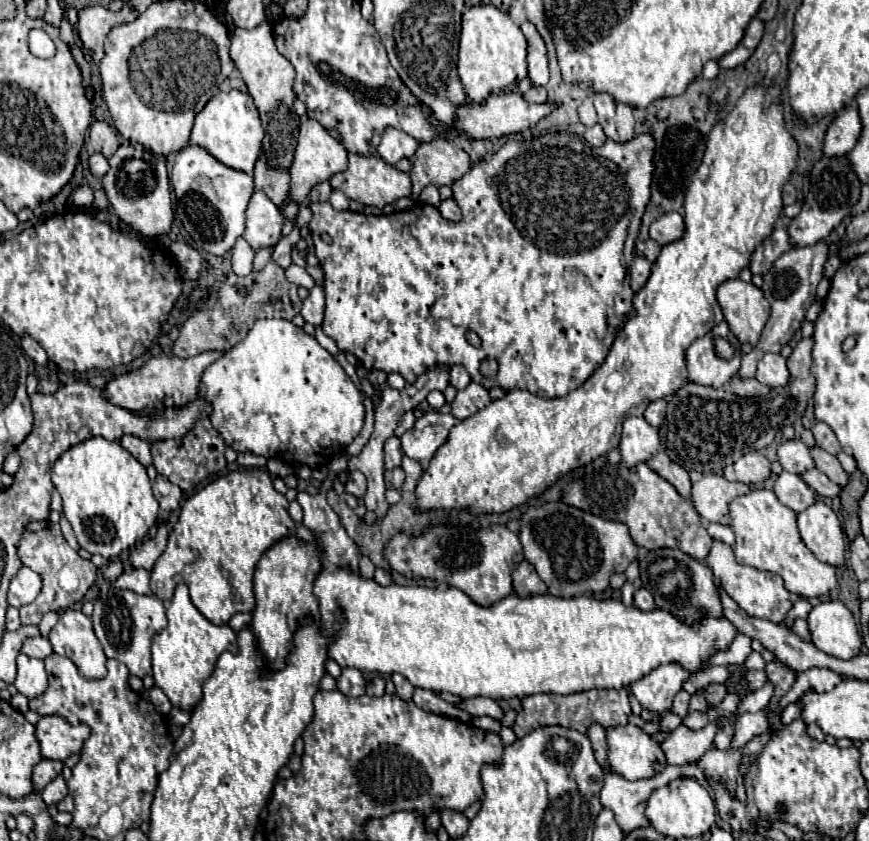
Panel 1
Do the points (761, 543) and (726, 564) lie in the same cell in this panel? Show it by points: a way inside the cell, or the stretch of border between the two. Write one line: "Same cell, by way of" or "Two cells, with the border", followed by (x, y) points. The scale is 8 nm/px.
Two cells, with the border (733, 547), (733, 554), (738, 563), (777, 573), (782, 577), (784, 587), (790, 593), (795, 593), (801, 598)

